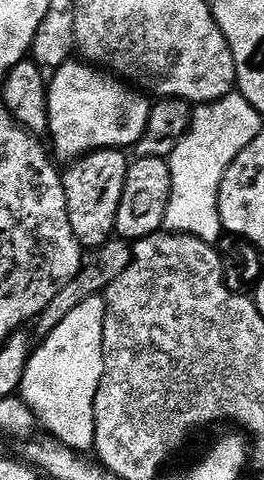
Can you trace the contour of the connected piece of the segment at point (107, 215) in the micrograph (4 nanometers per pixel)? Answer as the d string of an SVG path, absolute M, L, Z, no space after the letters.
M102 148L98 152L89 152L79 160L69 165L70 169L62 172L62 185L64 194L68 198L68 222L72 222L72 230L82 244L83 249L97 250L102 245L111 241L118 226L118 211L120 198L124 194L124 182L131 166L131 161L126 160L127 153L117 148Z

